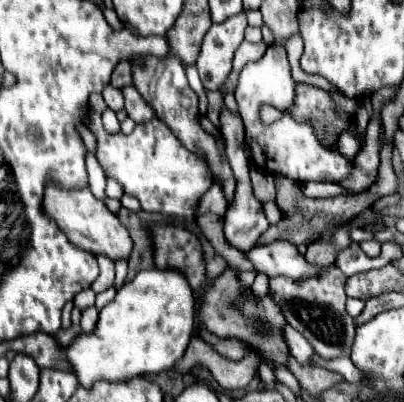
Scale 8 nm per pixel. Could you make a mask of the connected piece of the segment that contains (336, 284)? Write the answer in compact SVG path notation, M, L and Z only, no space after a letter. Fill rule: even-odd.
M330 268L330 272L324 272L318 278L310 280L290 280L286 276L274 276L268 278L270 284L270 296L280 306L282 314L286 316L286 322L302 332L302 336L310 342L314 352L322 358L340 358L350 356L350 348L354 344L354 318L348 316L344 302L346 302L346 276L338 268Z

